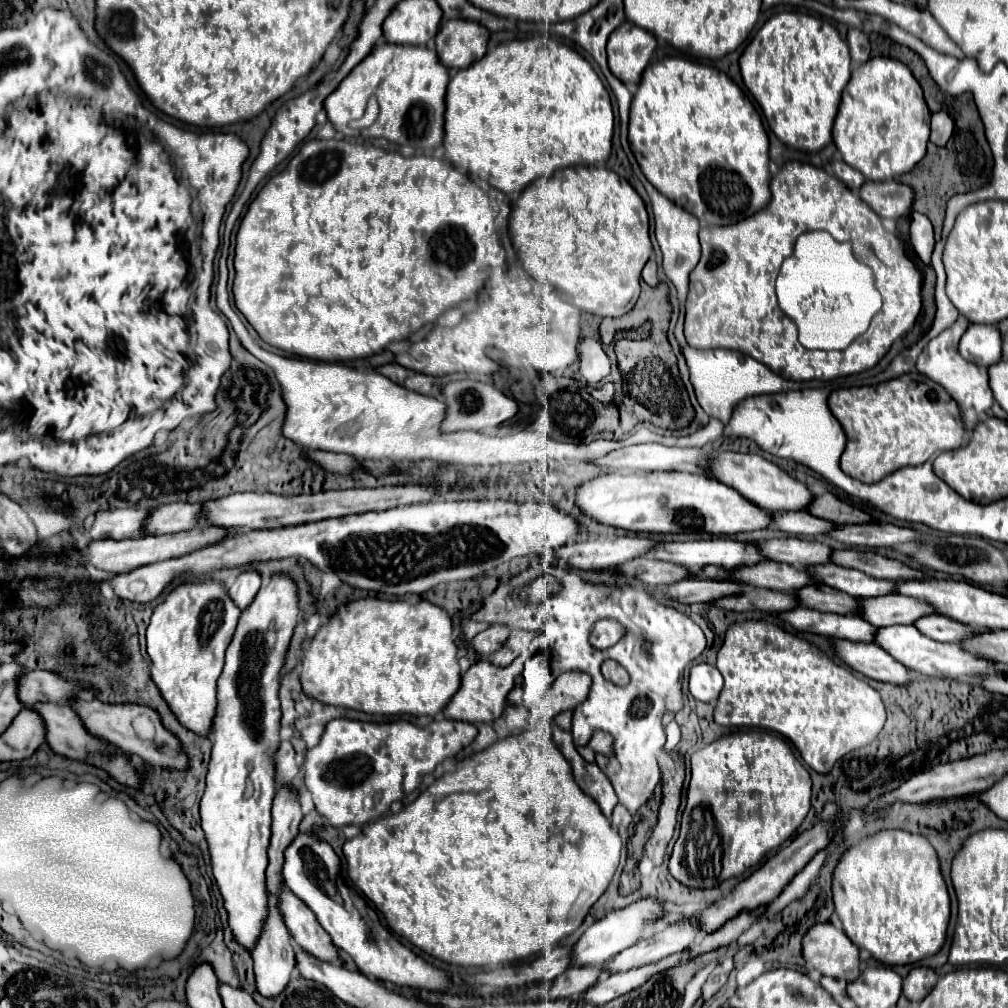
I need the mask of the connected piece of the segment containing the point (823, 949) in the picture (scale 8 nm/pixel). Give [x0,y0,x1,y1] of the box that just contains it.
[804,924,860,982]

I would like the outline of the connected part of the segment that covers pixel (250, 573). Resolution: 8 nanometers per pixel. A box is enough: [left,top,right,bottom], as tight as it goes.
[230,570,260,610]

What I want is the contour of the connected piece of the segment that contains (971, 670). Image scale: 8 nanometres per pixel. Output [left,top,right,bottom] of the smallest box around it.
[878,626,994,680]

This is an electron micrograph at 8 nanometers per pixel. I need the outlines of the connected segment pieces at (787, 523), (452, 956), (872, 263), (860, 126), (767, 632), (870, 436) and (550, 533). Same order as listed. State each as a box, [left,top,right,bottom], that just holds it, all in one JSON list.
[[772,512,838,536],[344,728,622,966],[684,162,922,380],[832,56,930,180],[714,620,886,774],[830,372,964,482],[110,496,580,604]]

